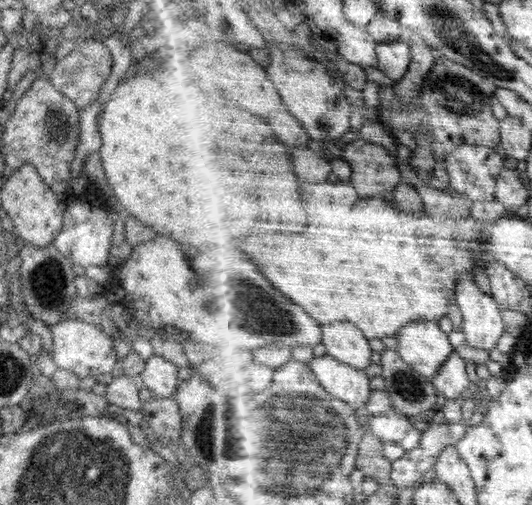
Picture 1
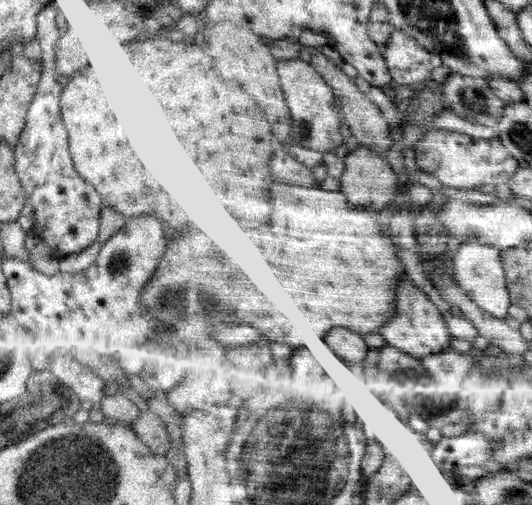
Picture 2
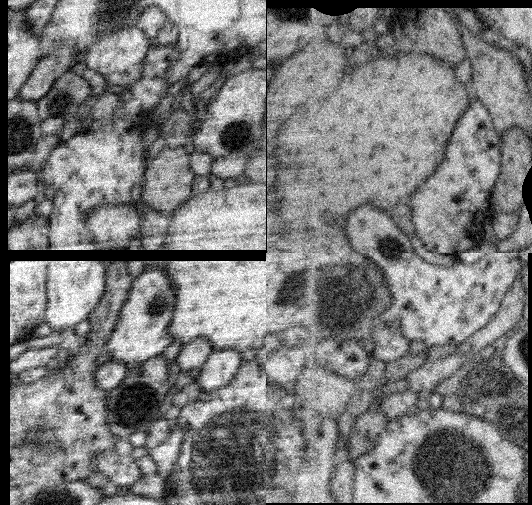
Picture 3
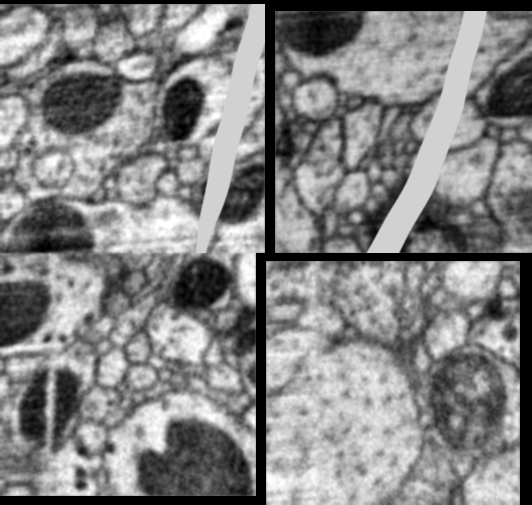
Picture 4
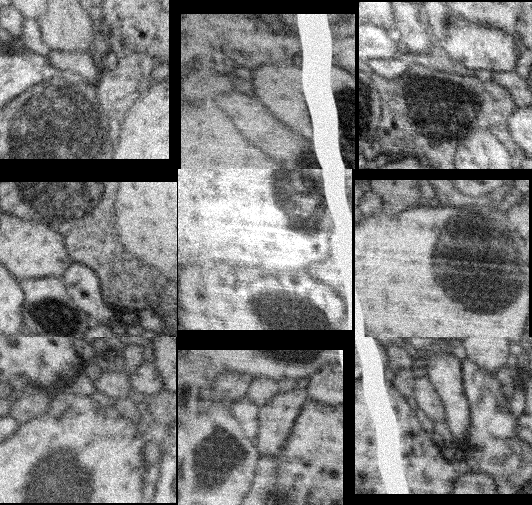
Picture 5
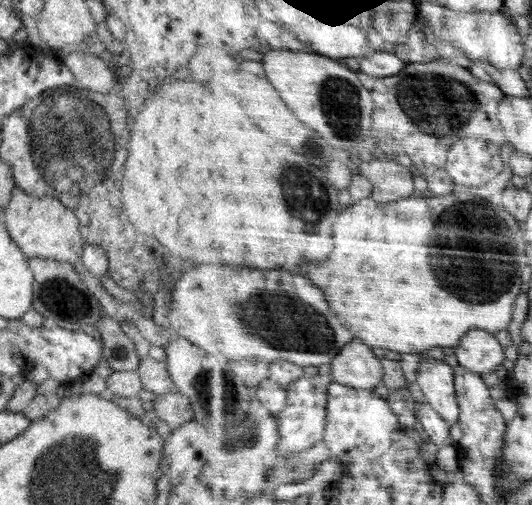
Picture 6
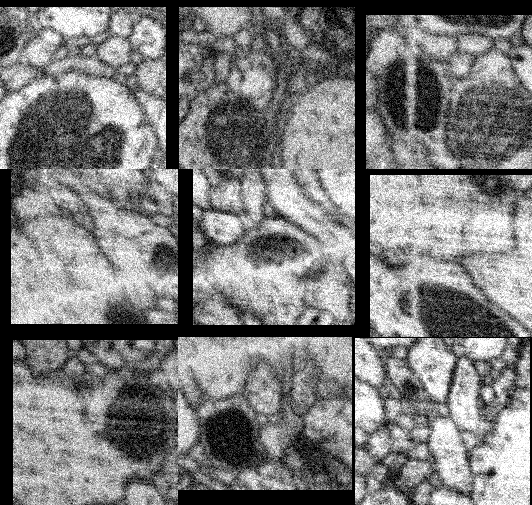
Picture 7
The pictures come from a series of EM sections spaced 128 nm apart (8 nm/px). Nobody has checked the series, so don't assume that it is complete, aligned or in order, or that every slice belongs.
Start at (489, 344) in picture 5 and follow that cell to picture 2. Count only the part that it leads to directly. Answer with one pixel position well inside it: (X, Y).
(481, 269)

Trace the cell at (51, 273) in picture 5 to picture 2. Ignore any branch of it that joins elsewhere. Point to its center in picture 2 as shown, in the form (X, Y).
(4, 197)

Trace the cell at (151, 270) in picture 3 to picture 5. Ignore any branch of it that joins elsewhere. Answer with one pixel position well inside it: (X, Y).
(447, 372)

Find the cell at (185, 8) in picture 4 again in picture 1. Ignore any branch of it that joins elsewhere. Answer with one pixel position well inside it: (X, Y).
(362, 9)

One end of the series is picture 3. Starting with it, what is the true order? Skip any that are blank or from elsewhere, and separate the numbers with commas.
3, 2, 1, 7, 4, 6, 5

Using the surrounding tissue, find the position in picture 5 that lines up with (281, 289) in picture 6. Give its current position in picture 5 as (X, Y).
(274, 282)

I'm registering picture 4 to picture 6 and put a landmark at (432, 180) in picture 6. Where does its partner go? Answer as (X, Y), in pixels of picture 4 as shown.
(92, 181)

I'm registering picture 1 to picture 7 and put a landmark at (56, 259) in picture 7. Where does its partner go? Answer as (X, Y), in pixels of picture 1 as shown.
(226, 94)

